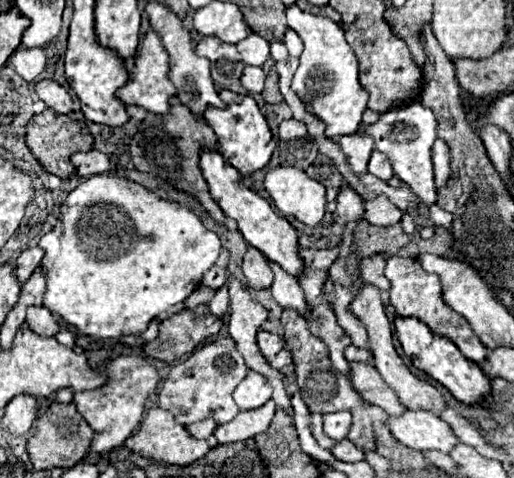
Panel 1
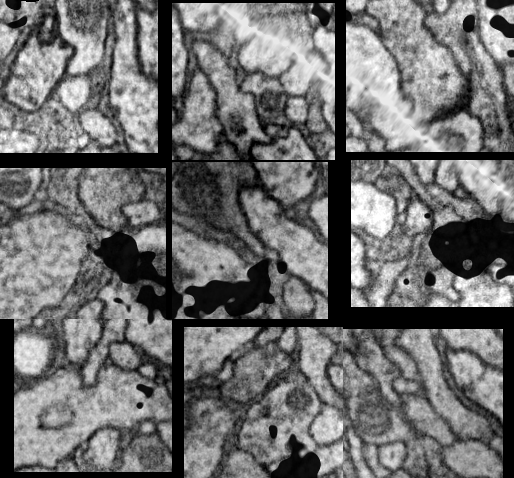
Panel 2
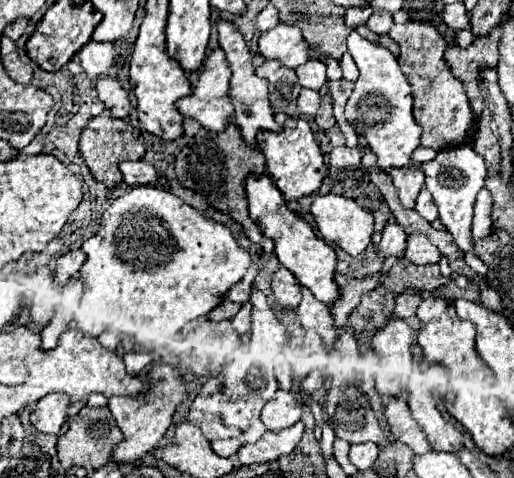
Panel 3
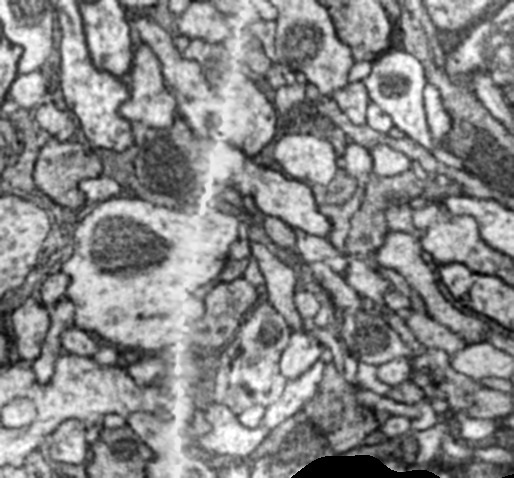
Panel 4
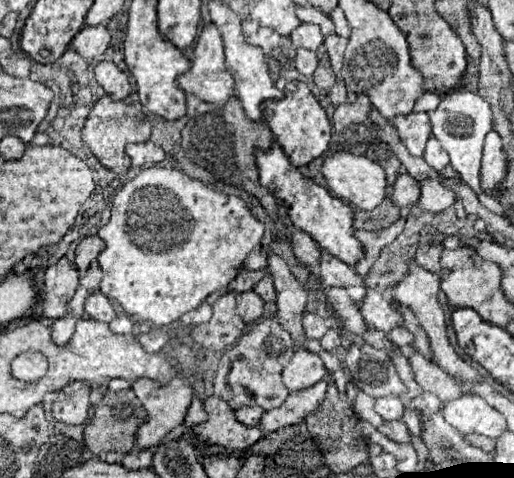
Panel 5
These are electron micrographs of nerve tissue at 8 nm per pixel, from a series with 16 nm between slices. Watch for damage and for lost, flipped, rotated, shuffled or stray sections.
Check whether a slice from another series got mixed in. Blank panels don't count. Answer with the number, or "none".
none

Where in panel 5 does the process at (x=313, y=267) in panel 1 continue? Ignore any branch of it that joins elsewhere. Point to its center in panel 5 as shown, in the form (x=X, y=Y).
(x=374, y=242)

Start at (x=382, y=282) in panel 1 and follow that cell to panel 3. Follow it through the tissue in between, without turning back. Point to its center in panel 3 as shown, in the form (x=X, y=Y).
(x=407, y=306)

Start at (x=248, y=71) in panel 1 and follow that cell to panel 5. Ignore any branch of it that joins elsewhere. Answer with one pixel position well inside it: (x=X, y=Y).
(x=306, y=62)

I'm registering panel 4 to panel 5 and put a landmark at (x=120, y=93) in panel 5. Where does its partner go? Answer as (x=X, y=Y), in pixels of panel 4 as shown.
(x=65, y=133)

